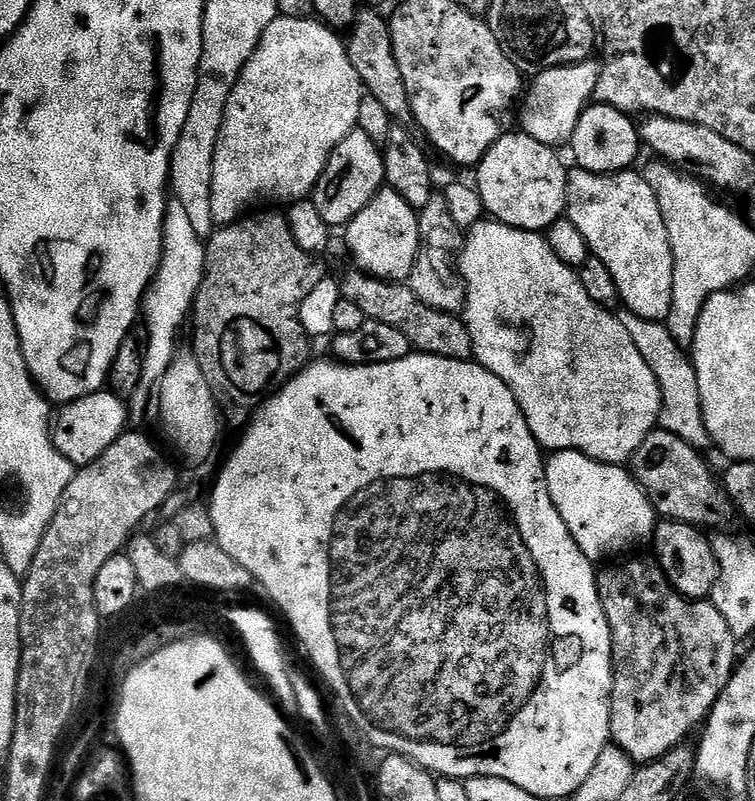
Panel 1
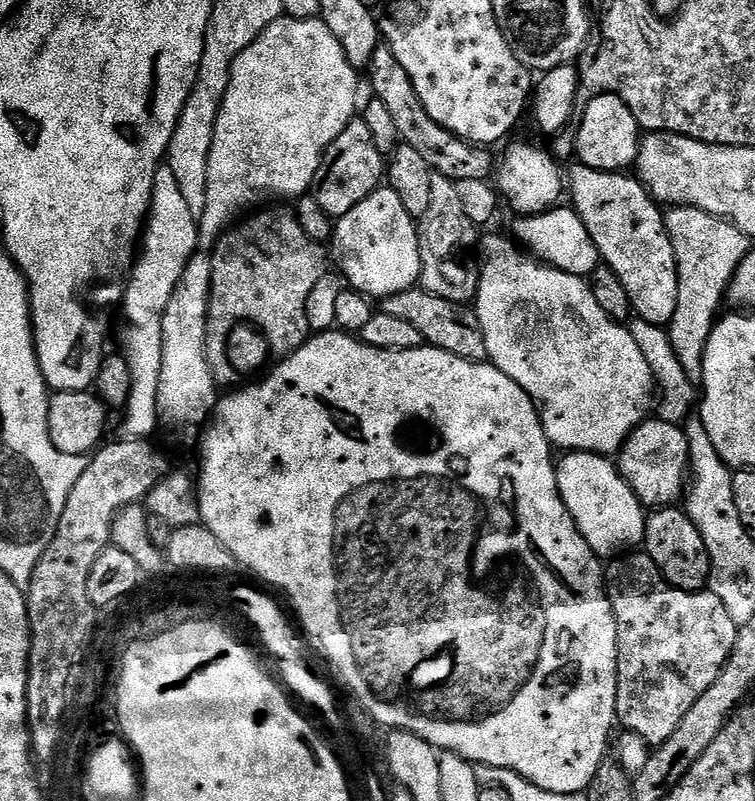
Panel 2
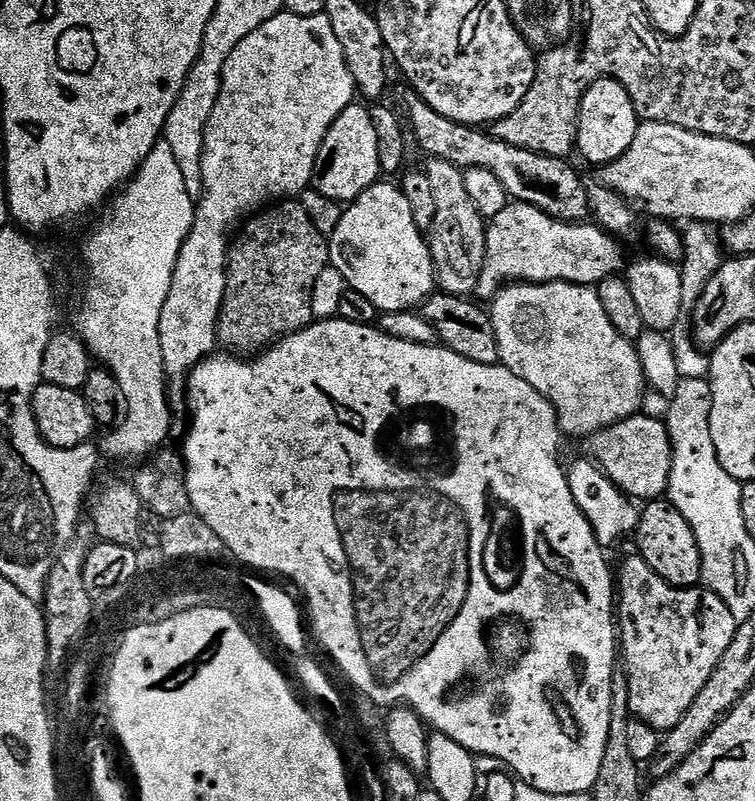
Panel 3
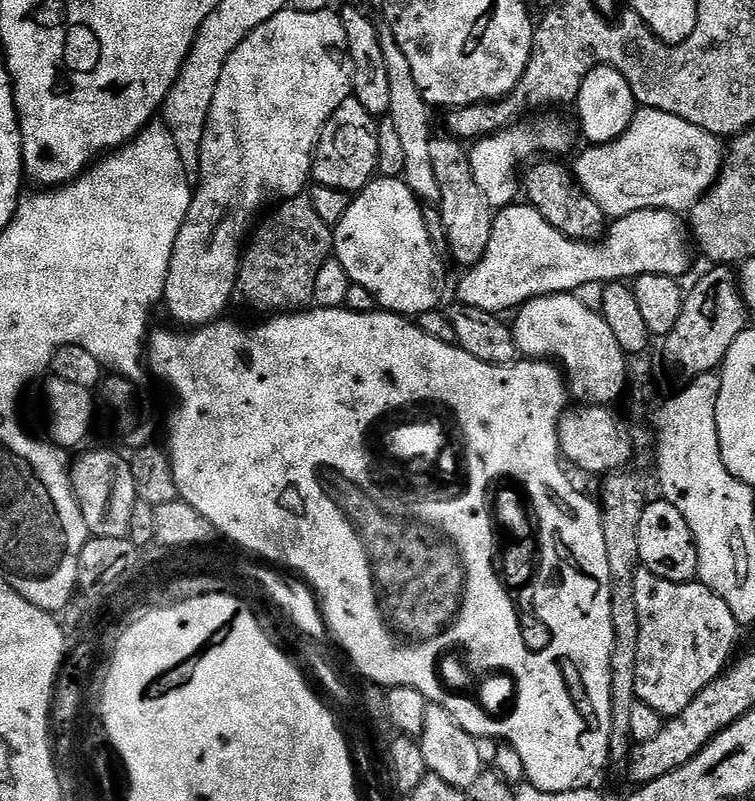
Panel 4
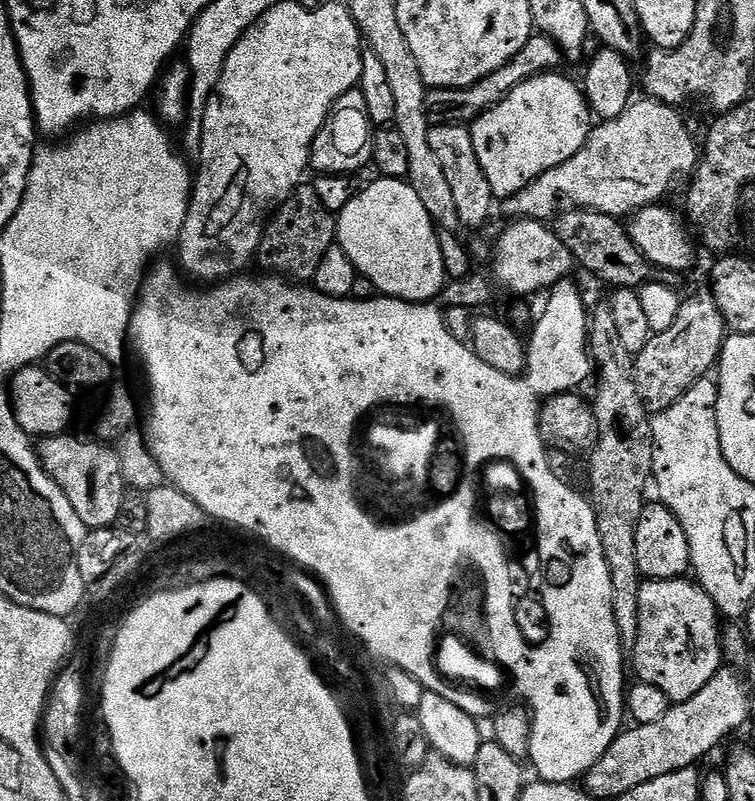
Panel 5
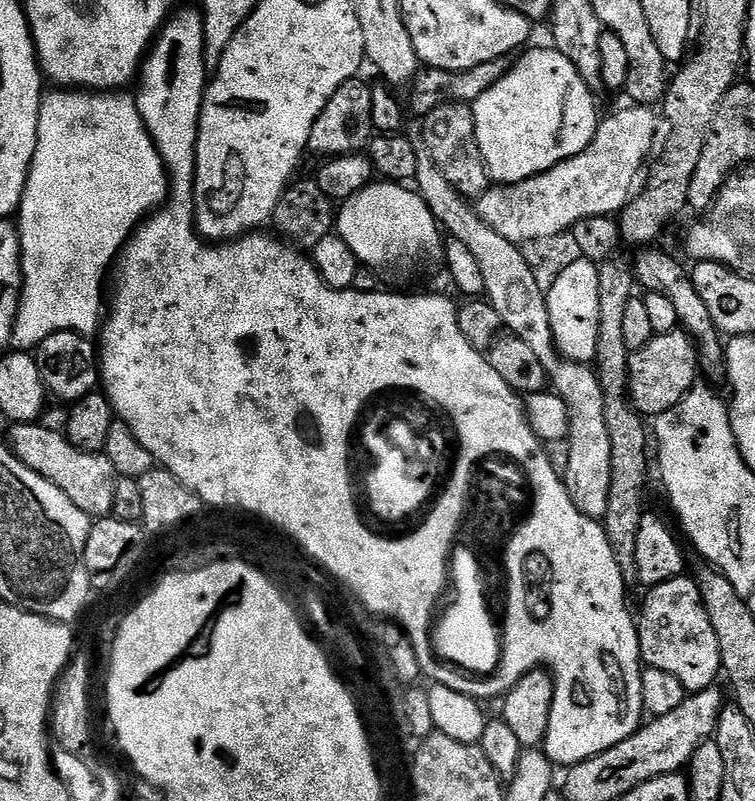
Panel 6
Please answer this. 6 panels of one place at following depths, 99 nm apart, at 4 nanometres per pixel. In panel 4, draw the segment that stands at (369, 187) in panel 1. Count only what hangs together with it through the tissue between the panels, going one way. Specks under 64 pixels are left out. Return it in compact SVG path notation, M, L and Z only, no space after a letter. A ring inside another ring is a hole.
M350 98L334 110L320 132L320 141L312 157L311 179L319 187L355 194L377 175L379 130L377 117L367 112L362 102Z

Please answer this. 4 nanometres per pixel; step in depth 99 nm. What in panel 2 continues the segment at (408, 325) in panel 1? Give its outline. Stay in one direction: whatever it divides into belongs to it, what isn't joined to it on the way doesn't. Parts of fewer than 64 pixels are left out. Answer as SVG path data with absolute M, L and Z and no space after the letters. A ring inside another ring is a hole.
M419 286L410 289L409 292L399 292L393 296L383 297L382 304L384 304L382 306L384 314L393 315L395 318L402 318L406 322L410 322L422 334L425 345L441 348L444 352L454 354L463 360L477 362L488 360L486 342L484 335L480 333L480 326L476 322L476 317L461 305L443 300L441 296L435 296L433 292L426 292Z

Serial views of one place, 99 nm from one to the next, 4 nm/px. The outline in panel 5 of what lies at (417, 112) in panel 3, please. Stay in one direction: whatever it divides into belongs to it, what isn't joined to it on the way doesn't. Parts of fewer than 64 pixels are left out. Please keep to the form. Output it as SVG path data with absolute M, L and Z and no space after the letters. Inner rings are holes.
M573 208L561 211L555 217L554 231L580 268L584 267L590 275L612 284L613 289L639 290L653 279L653 264L640 252L629 236L629 229L617 217L594 212L590 208Z

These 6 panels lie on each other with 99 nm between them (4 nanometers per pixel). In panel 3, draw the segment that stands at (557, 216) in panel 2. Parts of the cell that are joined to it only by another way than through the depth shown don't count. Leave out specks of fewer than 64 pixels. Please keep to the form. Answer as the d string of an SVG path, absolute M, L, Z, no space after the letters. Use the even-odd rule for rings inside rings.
M511 201L498 214L491 217L485 232L487 234L487 250L475 290L475 295L479 299L490 300L500 291L503 284L515 282L552 283L554 281L566 281L570 284L595 286L605 280L606 277L617 275L626 262L622 248L618 244L620 242L599 225L590 222L556 220L532 204L520 201Z

